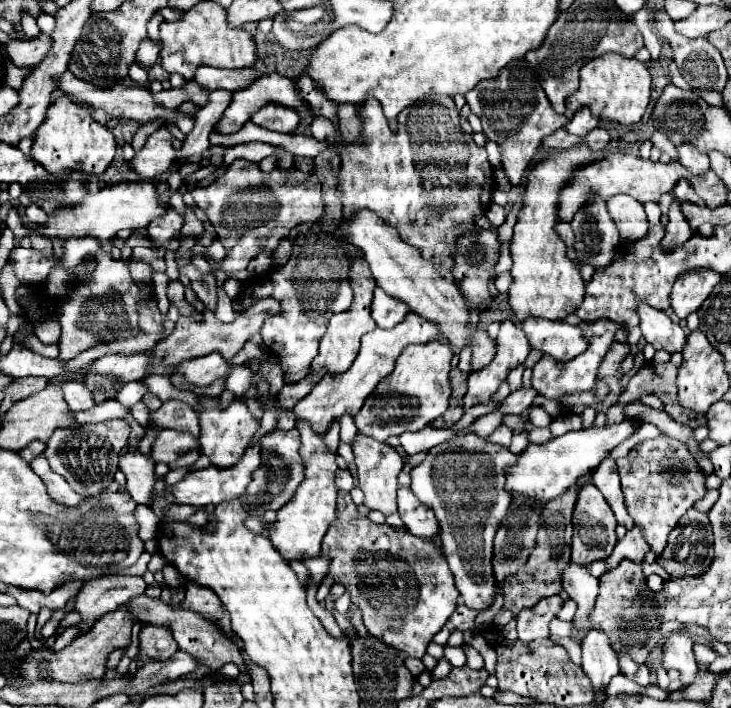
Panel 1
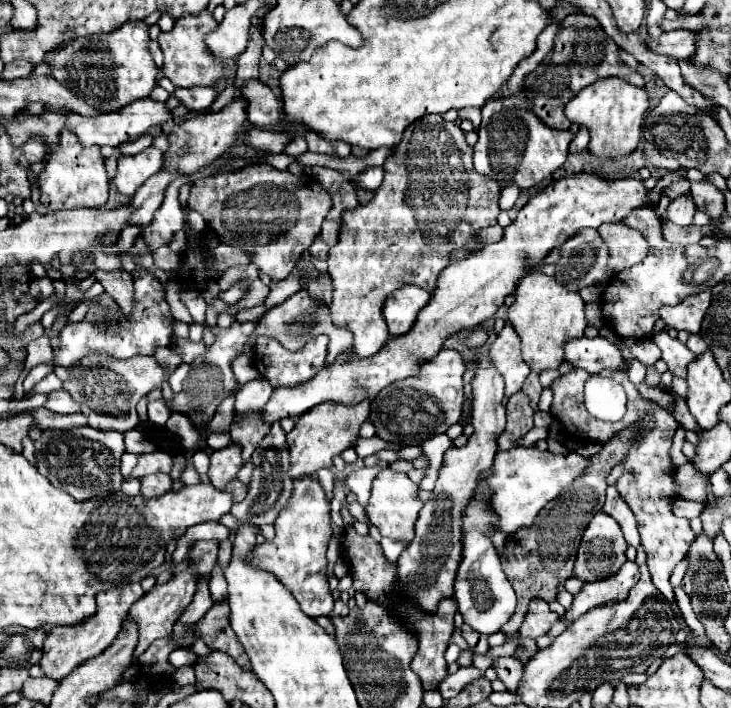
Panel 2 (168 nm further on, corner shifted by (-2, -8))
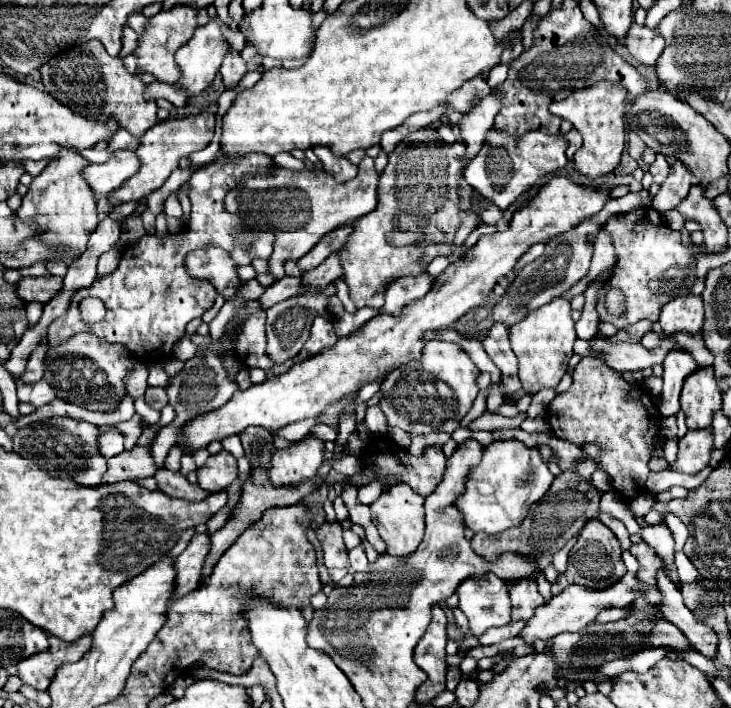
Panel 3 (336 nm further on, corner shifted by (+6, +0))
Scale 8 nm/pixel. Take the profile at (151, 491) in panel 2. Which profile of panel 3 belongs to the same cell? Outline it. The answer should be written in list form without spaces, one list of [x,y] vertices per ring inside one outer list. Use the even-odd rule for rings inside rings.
[[[159,469],[155,473],[155,479],[159,481],[159,489],[171,497],[177,499],[187,499],[187,501],[203,501],[205,497],[209,497],[209,493],[205,493],[199,485],[189,483],[181,473],[173,473],[169,469]]]

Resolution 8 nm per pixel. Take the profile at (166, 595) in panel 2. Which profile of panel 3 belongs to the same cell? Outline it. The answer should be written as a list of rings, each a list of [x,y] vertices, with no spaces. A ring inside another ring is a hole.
[[[195,535],[187,549],[175,559],[177,569],[177,585],[175,585],[175,597],[183,597],[185,593],[191,593],[199,587],[203,579],[203,563],[209,555],[211,539],[209,535]]]

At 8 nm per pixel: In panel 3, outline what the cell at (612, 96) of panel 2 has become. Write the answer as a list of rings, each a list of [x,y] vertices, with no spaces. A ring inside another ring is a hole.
[[[601,81],[593,89],[581,89],[571,93],[565,101],[555,101],[549,105],[549,111],[561,119],[573,123],[573,127],[583,135],[583,147],[575,153],[575,169],[591,179],[611,173],[625,149],[625,111],[627,111],[627,91],[621,85]]]

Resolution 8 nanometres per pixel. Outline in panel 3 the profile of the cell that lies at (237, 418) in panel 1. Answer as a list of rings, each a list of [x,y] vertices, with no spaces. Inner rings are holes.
[[[221,451],[217,455],[211,455],[205,467],[197,469],[197,483],[201,489],[209,493],[217,493],[229,487],[237,479],[237,475],[239,475],[237,459],[231,453]]]

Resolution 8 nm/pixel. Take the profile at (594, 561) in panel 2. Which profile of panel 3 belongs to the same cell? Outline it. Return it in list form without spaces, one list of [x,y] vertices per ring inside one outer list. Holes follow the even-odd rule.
[[[591,519],[585,523],[577,545],[569,553],[567,571],[553,583],[551,591],[553,591],[553,595],[557,595],[565,589],[565,585],[571,585],[571,583],[583,585],[587,589],[607,589],[609,585],[615,585],[625,573],[627,573],[627,569],[621,561],[619,541],[613,537],[613,533],[609,533],[609,529],[605,529],[605,525],[601,525],[601,521]]]

